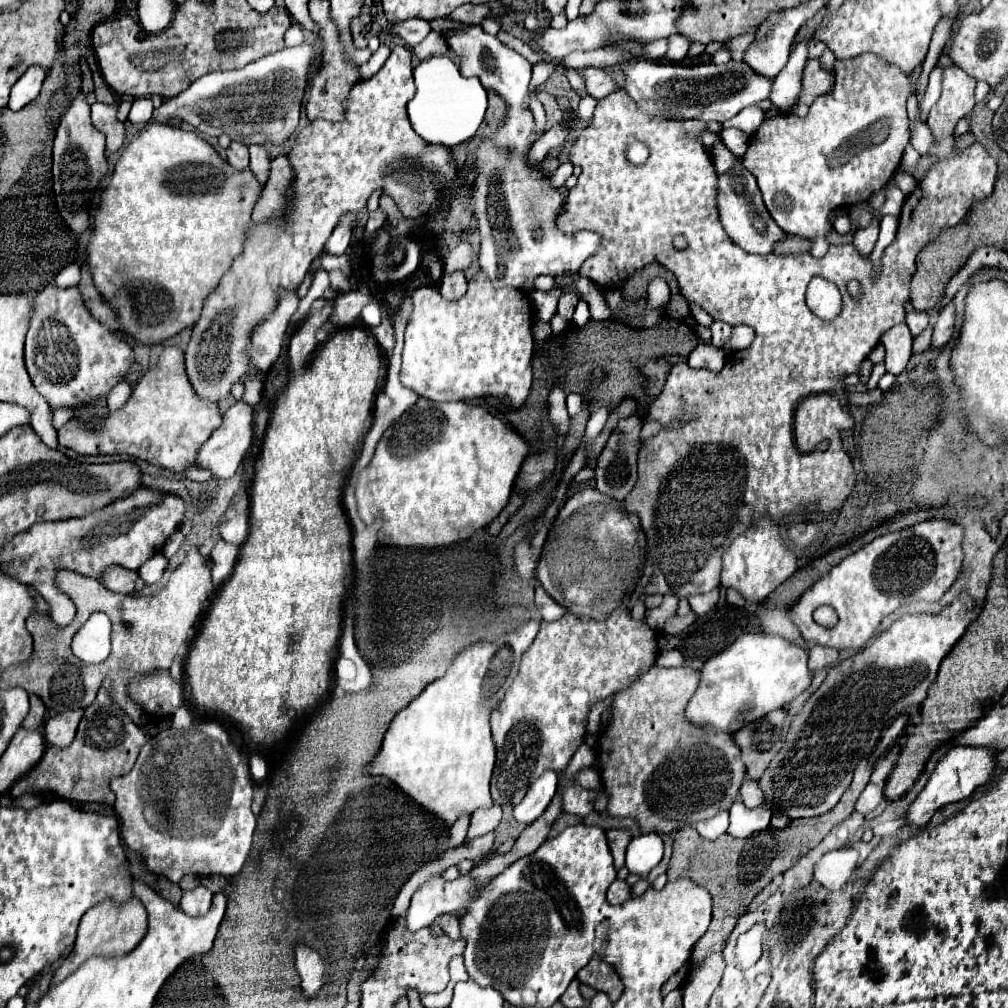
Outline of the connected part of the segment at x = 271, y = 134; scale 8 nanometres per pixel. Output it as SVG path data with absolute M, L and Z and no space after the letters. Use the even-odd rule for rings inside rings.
M302 44L284 48L276 54L254 60L246 68L228 72L208 72L190 84L178 96L166 100L154 110L152 120L166 124L174 118L192 124L202 134L228 134L236 142L250 144L282 144L292 136L300 118L300 104L306 88L306 74L314 48Z

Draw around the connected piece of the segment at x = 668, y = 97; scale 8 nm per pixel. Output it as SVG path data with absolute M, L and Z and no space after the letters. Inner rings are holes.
M624 62L618 68L626 74L626 92L632 96L636 106L648 114L670 120L716 120L724 122L736 116L742 108L758 104L768 98L772 80L754 74L746 62L734 62L716 66L716 64L662 64L662 62Z

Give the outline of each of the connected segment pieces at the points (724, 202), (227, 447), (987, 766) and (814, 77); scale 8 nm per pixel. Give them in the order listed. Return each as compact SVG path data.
M742 164L718 176L718 210L724 230L746 252L768 256L774 252L774 246L786 238L786 232L772 220L772 216L766 210L756 178Z
M236 402L224 414L224 424L198 452L198 466L210 470L216 478L232 478L244 454L252 444L254 408Z
M954 746L952 750L948 750L948 754L938 762L936 770L932 772L926 788L912 802L912 806L908 810L908 822L906 824L926 826L938 808L952 804L952 802L958 802L958 800L964 800L978 786L984 786L990 780L994 768L996 768L996 756L998 756L998 750L992 750L992 748Z
M810 58L806 62L804 76L802 76L802 92L798 102L792 106L792 114L806 116L814 98L830 92L832 86L834 86L834 74L824 70L818 58Z

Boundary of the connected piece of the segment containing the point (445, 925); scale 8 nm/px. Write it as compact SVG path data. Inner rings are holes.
M442 914L436 918L436 924L442 926L444 934L448 934L452 940L458 940L460 938L460 922L458 918L454 918L452 914Z

